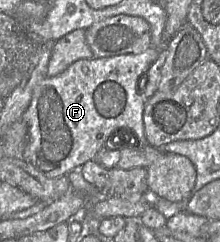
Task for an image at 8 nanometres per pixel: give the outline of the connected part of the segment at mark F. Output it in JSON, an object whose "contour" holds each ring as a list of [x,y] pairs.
{"contour":[[[150,47],[139,54],[125,54],[105,58],[93,57],[92,59],[81,59],[72,63],[62,73],[54,77],[45,77],[33,90],[30,103],[22,115],[22,120],[26,123],[28,131],[27,143],[23,152],[22,159],[30,163],[46,177],[58,178],[61,176],[66,176],[77,167],[81,167],[87,161],[93,160],[96,153],[105,145],[106,141],[109,145],[117,143],[119,144],[119,146],[120,143],[124,143],[125,141],[137,141],[141,144],[147,143],[143,123],[143,110],[147,99],[141,94],[138,82],[140,81],[140,79],[144,79],[147,70],[158,58],[159,50],[160,49],[157,49],[155,47]]]}

